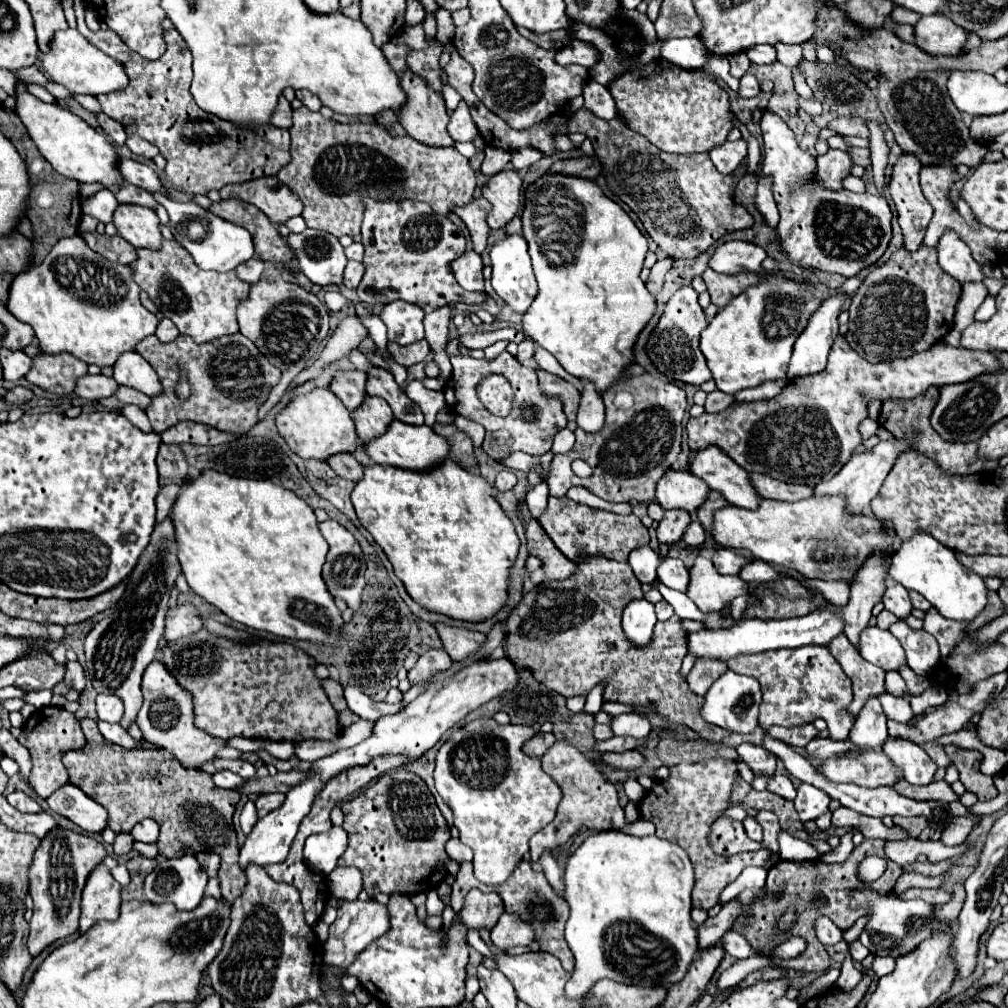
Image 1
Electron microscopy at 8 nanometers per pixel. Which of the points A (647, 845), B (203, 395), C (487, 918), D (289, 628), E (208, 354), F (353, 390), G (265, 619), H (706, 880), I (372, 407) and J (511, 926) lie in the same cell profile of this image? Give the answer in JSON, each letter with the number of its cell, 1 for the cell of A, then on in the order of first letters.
{"A":1,"B":2,"C":3,"D":4,"E":2,"F":5,"G":4,"H":6,"I":7,"J":8}

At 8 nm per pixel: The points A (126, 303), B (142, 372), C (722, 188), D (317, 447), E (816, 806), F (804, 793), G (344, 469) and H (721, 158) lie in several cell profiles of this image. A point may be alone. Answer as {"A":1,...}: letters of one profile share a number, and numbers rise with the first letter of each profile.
{"A":1,"B":2,"C":3,"D":4,"E":5,"F":5,"G":6,"H":7}

